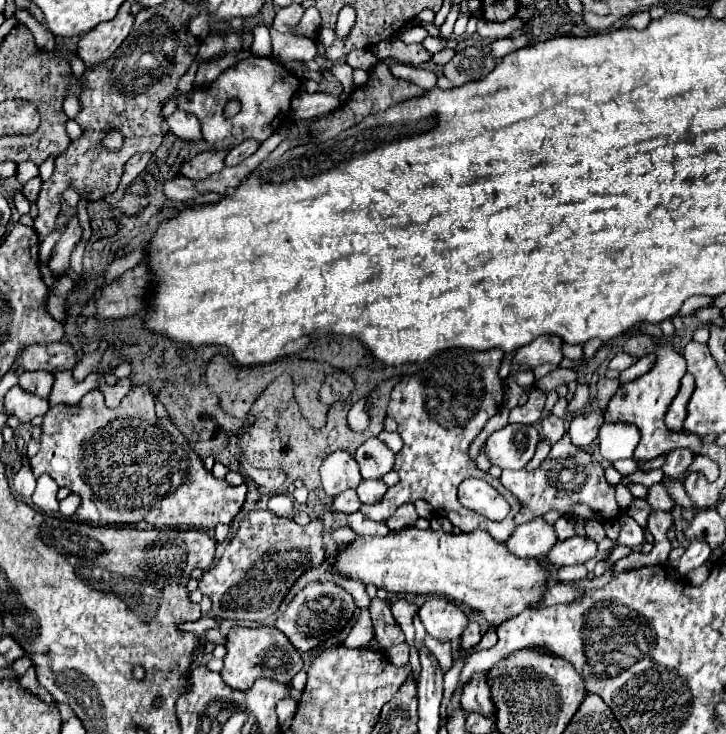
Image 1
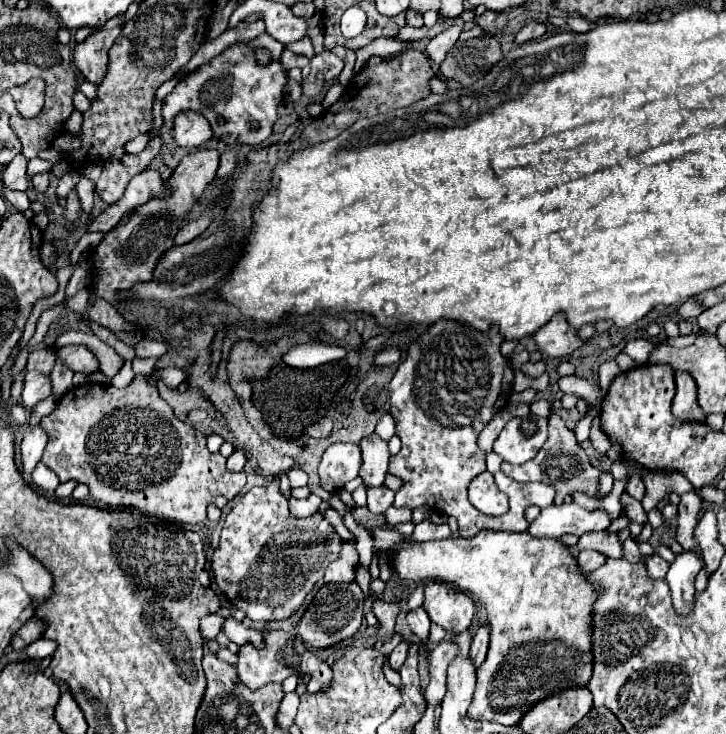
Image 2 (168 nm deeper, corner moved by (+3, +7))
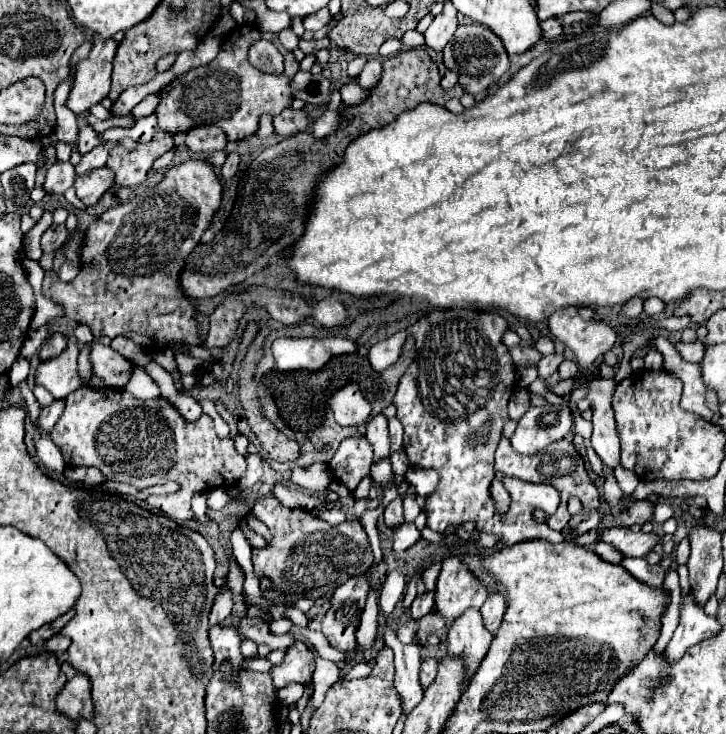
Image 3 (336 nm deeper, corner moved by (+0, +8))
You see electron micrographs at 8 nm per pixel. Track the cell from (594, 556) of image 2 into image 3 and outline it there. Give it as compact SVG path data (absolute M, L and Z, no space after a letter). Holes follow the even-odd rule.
M600 540L600 542L596 542L594 552L596 552L602 560L606 560L606 562L610 562L610 564L618 564L618 562L620 562L620 558L622 558L622 554L620 554L614 546L608 546L608 544L604 544L602 540Z

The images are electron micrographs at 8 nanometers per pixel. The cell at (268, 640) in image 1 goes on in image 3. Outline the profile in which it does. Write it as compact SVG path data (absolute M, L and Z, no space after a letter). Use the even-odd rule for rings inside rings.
M294 642L286 650L282 664L272 666L270 676L272 676L274 688L278 690L278 688L284 688L290 682L298 682L298 684L310 682L312 672L314 672L312 650L304 642Z

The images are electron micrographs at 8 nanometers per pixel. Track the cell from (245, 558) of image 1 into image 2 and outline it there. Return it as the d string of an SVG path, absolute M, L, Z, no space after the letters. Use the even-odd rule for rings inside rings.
M275 477L269 485L249 489L225 517L219 547L211 557L215 583L237 609L247 613L251 621L289 619L307 601L313 587L323 579L327 565L339 559L341 543L343 541L337 531L321 513L303 519L293 517L289 513L289 501L279 491L279 477Z

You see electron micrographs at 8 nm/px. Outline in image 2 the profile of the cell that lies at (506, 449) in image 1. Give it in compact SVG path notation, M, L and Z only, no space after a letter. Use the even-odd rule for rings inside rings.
M537 415L513 417L499 433L493 451L511 465L521 465L533 459L539 447L547 441L547 419Z

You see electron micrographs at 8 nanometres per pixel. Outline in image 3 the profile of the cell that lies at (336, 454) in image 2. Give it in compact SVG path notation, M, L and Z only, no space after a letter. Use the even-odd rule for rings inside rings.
M364 436L346 438L338 446L338 450L328 466L330 466L334 480L344 484L348 490L354 490L358 486L360 478L364 478L364 474L370 472L372 446L368 444L368 440Z

